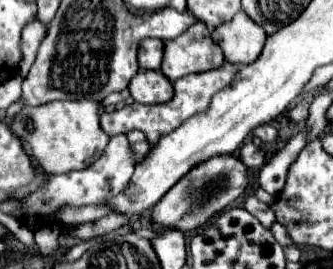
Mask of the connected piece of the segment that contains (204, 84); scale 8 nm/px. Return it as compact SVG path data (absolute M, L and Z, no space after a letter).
M226 63L220 69L214 71L204 71L204 73L194 73L194 75L186 75L178 81L174 81L174 99L170 103L162 103L162 105L142 105L142 103L132 103L132 105L124 105L120 109L114 109L110 113L102 113L100 117L100 125L102 129L113 137L118 134L127 134L132 130L138 129L146 135L148 143L156 143L162 135L174 131L174 127L178 127L182 121L186 121L190 115L196 115L198 111L204 111L212 99L212 95L216 91L220 91L222 87L226 87L226 83L230 83L230 79L234 77L234 73L238 71L238 65Z

